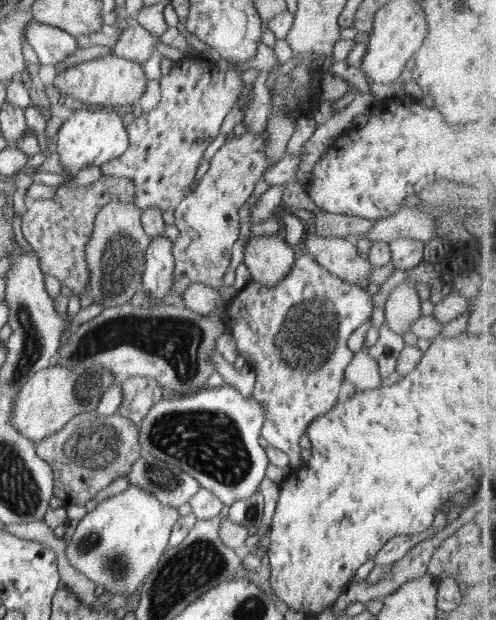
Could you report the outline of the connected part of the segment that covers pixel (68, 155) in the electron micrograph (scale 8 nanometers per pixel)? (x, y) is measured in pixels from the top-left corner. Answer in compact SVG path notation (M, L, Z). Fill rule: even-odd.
M75 107L55 136L57 154L65 171L75 173L85 167L100 167L111 162L129 148L128 131L123 125L121 112L115 108L98 107L88 110Z

